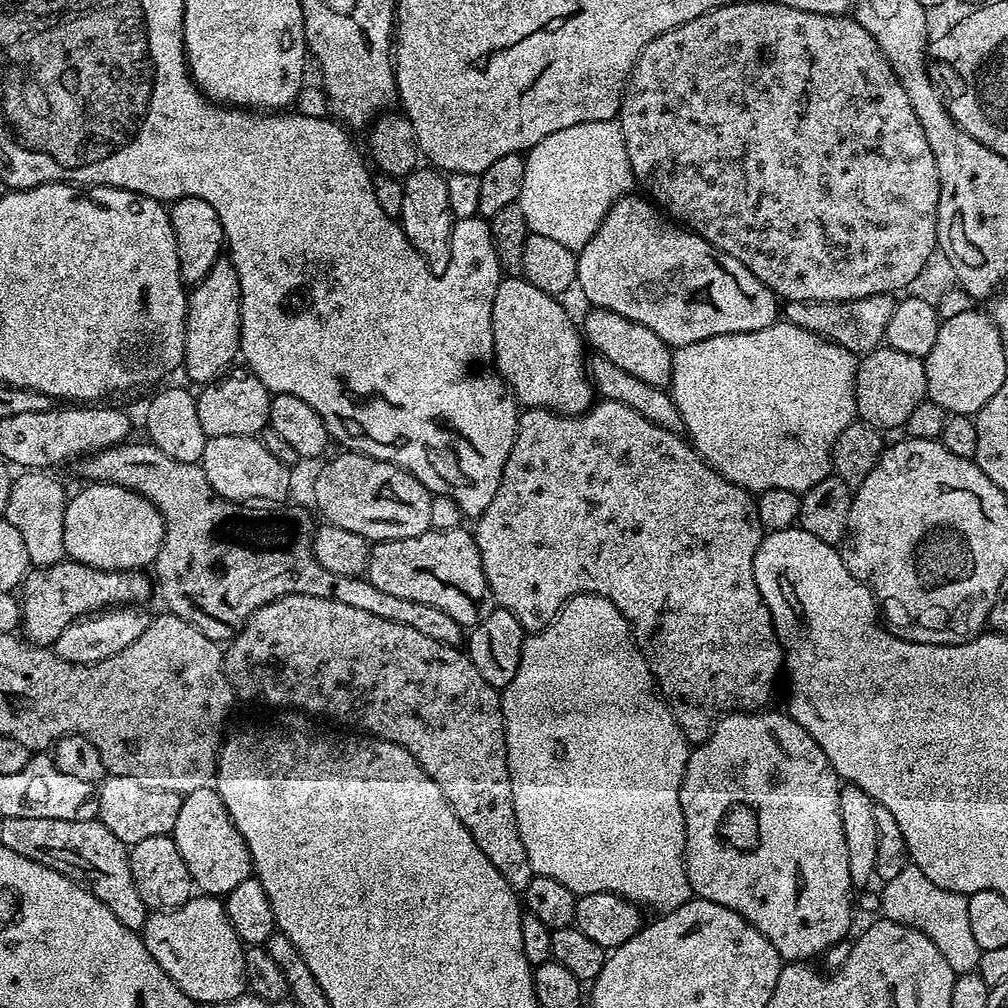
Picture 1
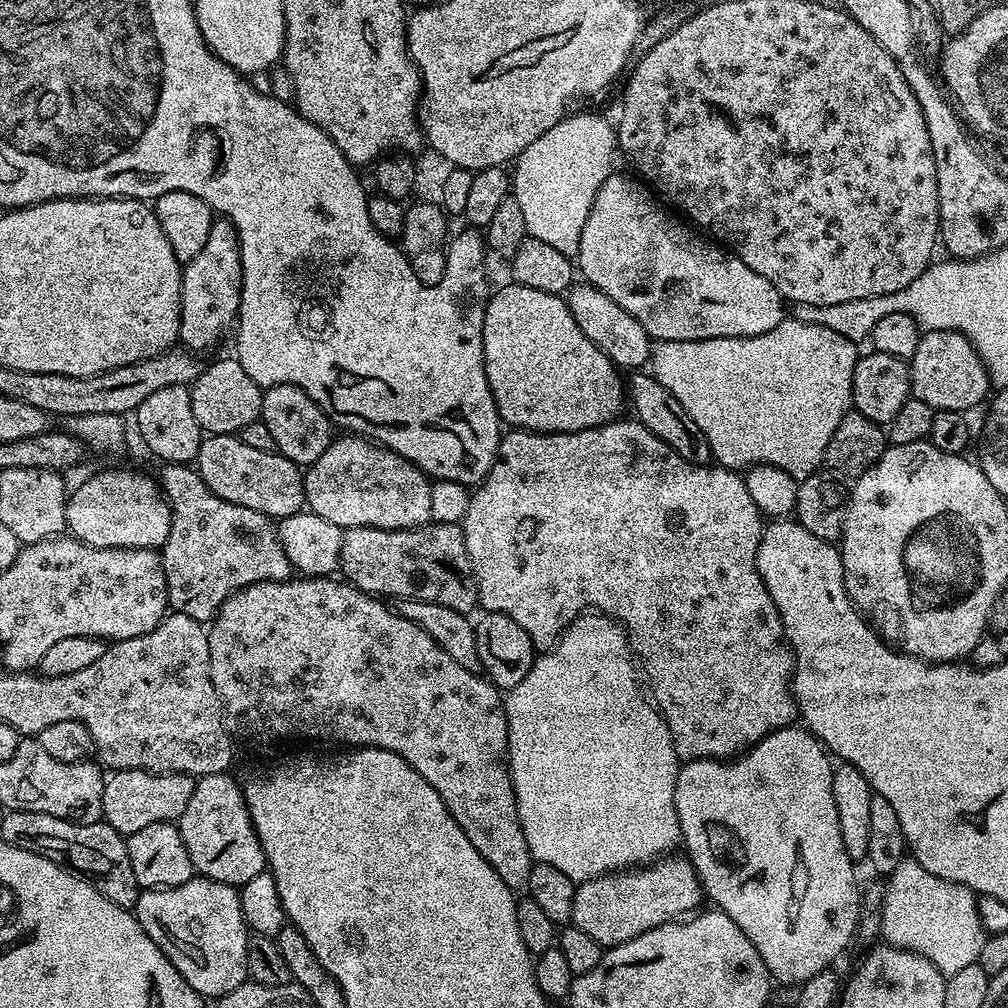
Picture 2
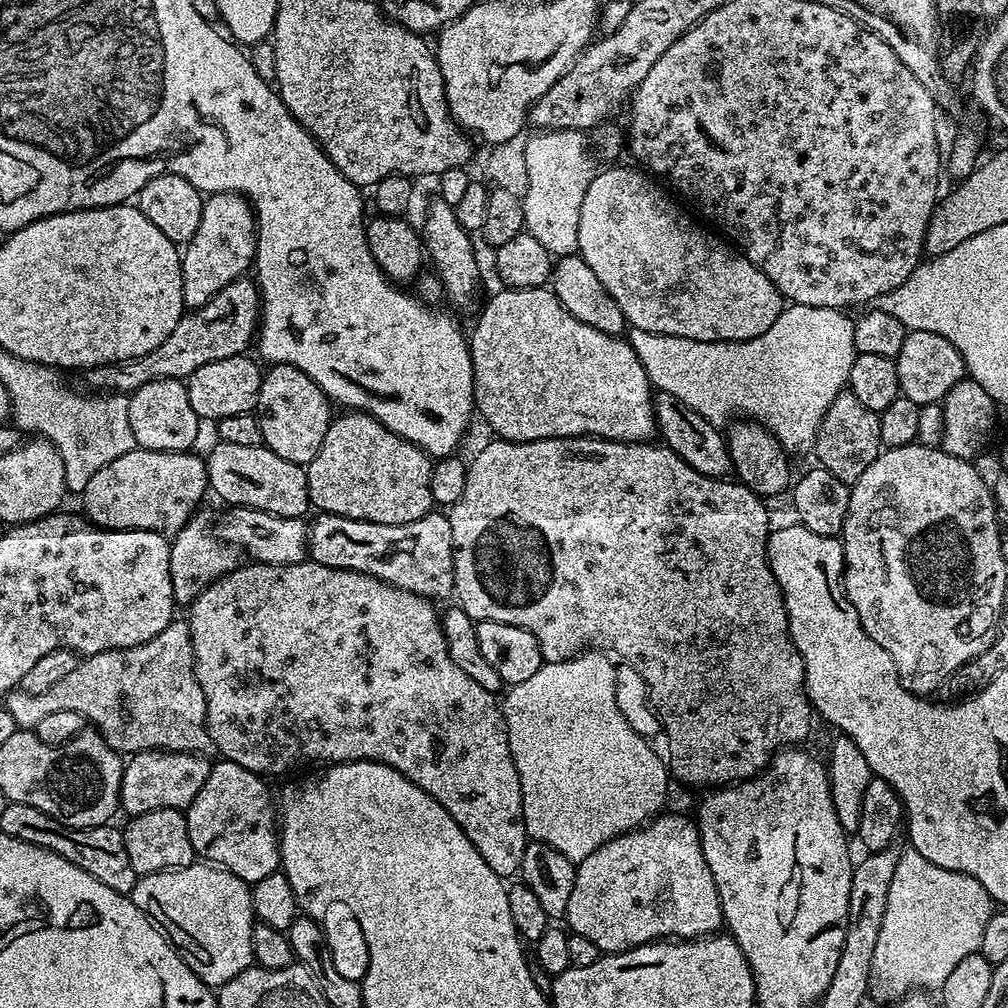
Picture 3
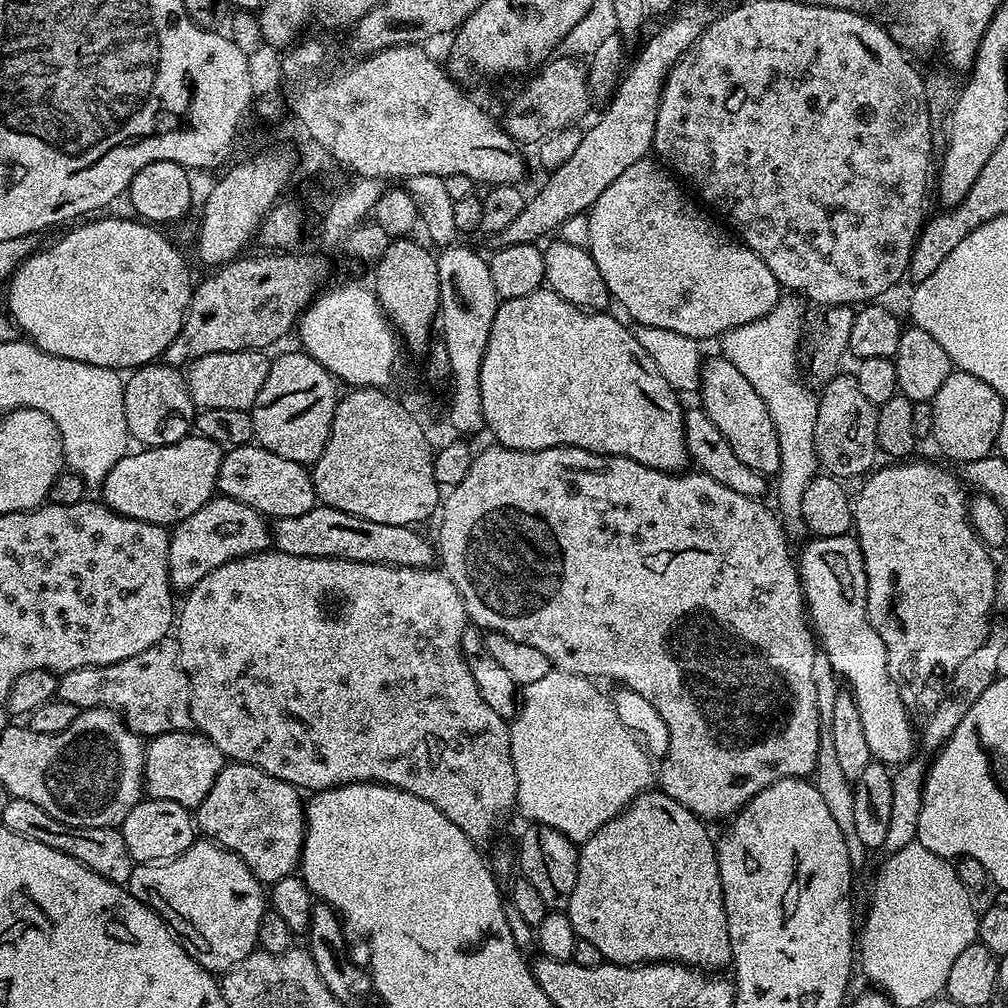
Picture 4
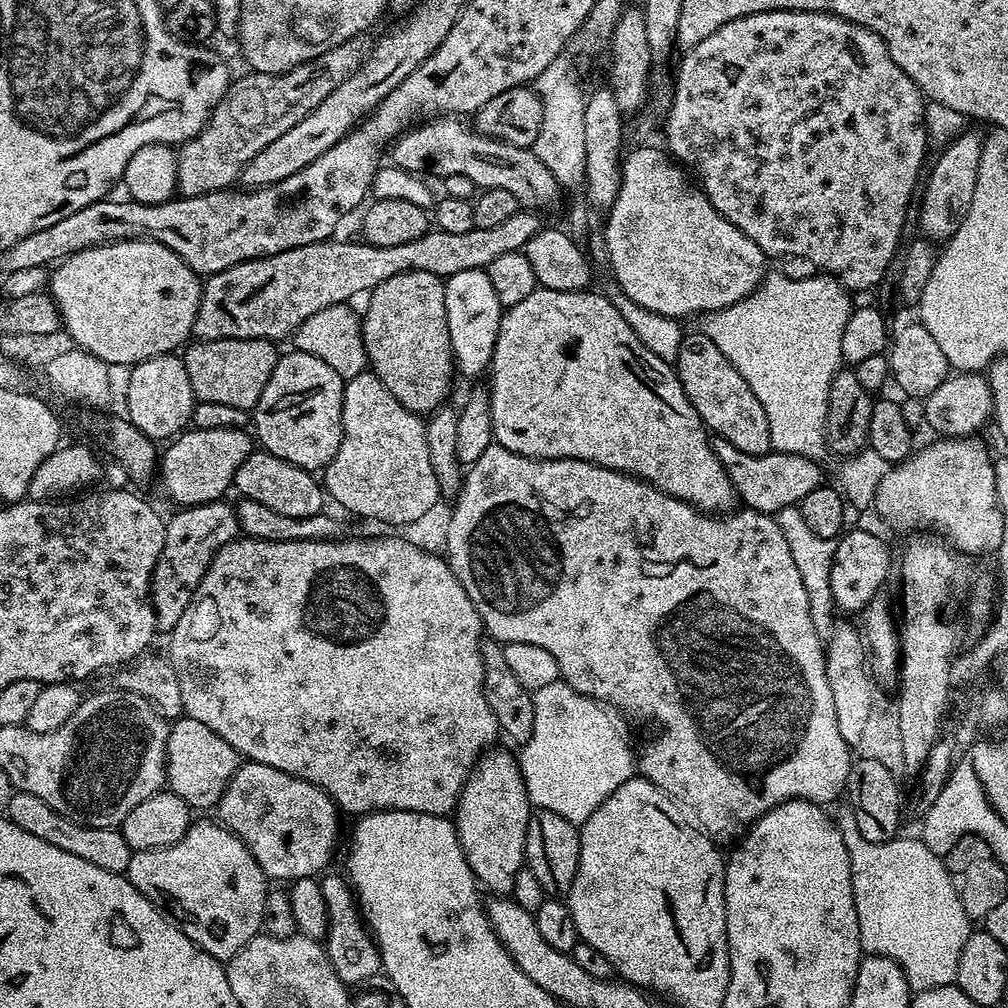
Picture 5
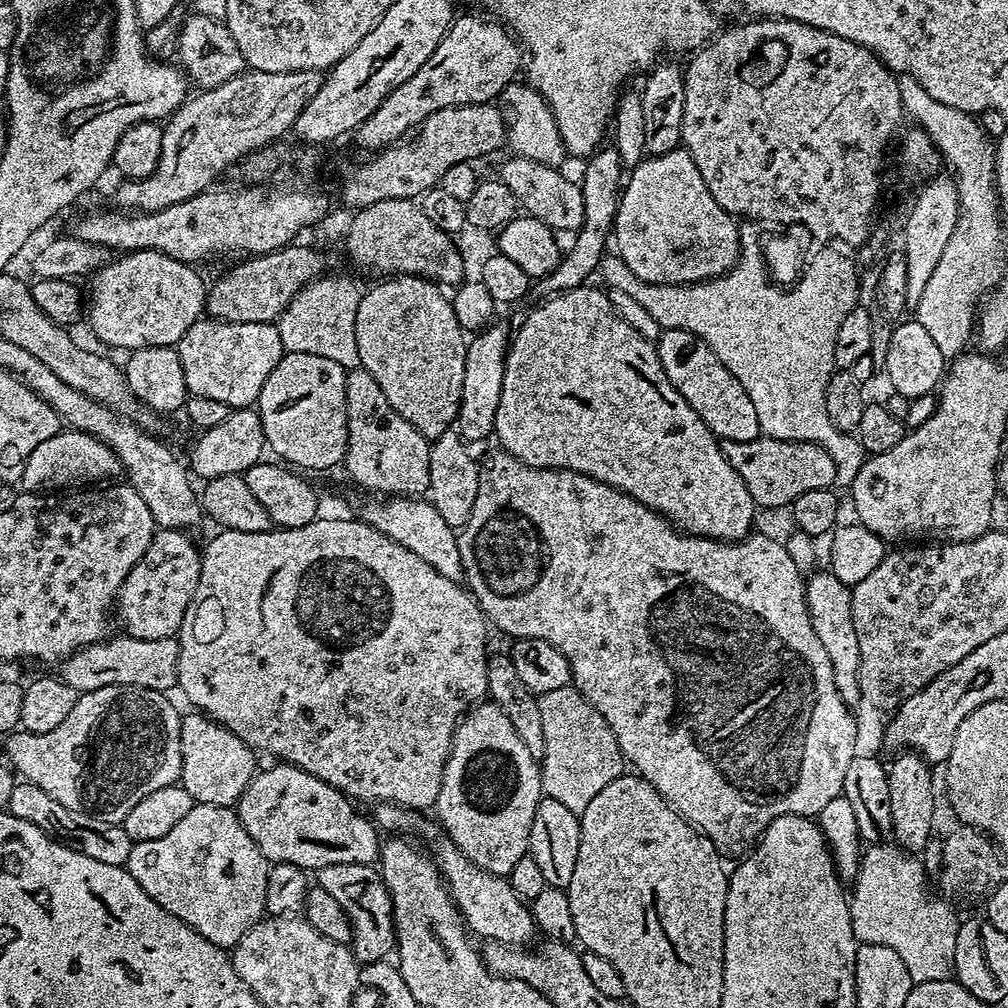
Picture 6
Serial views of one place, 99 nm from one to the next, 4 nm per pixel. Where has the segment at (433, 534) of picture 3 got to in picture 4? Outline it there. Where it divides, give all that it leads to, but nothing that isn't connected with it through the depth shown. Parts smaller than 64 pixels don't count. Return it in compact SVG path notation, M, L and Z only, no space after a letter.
M317 506L306 510L306 514L281 516L271 521L270 531L275 551L286 554L396 564L399 568L426 568L434 560L433 541L431 544L415 527L370 522L337 508Z

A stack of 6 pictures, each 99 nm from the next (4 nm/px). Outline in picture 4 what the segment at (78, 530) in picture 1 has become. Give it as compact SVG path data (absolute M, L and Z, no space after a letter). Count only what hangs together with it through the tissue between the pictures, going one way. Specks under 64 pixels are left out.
M189 434L183 436L178 442L161 448L144 446L139 450L141 452L129 451L127 456L114 462L114 470L110 470L110 474L106 474L102 485L103 503L113 508L118 514L145 520L151 524L175 526L181 524L186 518L190 518L190 514L194 514L194 510L198 510L206 501L217 495L216 479L224 452L219 444L210 442L210 438Z

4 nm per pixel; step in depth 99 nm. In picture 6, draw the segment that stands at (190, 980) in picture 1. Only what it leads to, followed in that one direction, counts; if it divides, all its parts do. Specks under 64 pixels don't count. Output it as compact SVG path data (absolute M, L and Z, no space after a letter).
M193 803L186 818L178 818L162 838L135 842L127 870L170 914L198 930L214 946L231 950L258 921L265 919L266 878L270 861L246 834L232 808Z

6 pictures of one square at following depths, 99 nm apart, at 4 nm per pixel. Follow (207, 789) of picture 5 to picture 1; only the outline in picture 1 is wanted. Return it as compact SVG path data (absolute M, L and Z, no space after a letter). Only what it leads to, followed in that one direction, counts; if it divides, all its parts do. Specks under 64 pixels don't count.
M105 775L98 784L98 800L100 796L100 812L98 819L104 823L106 830L114 834L126 845L142 842L142 838L155 836L171 836L174 822L178 822L178 810L182 810L183 796L170 790L154 790L142 786L138 778Z

